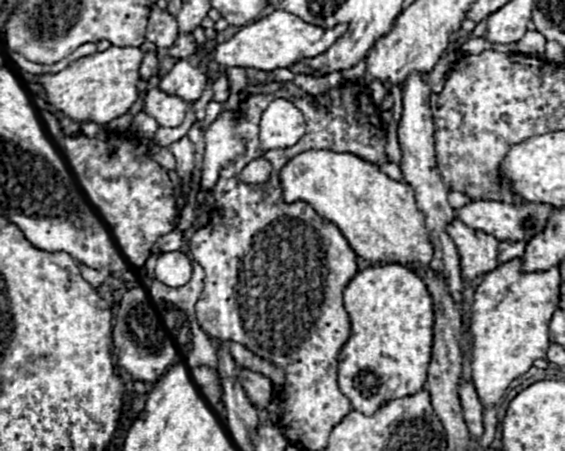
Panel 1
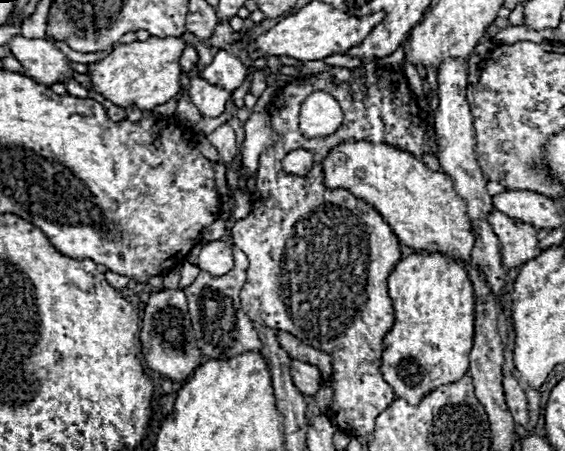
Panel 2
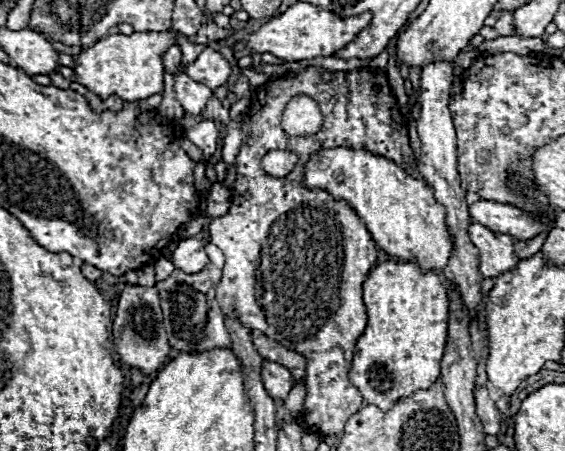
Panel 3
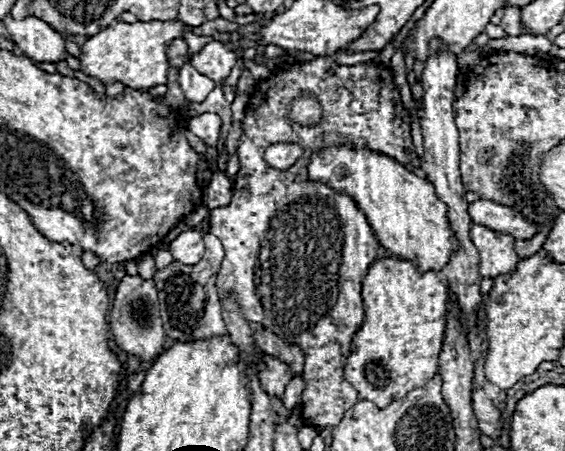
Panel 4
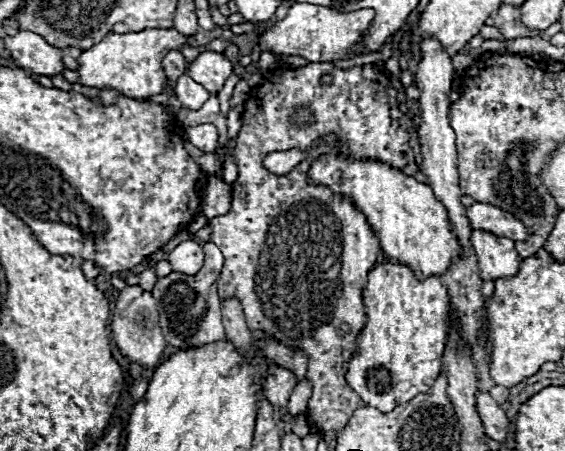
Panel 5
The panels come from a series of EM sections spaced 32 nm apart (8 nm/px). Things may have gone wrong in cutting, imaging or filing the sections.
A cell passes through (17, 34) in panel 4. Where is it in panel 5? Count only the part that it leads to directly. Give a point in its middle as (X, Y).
(28, 49)

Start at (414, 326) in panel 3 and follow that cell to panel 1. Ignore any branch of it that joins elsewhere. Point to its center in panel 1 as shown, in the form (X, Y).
(392, 314)

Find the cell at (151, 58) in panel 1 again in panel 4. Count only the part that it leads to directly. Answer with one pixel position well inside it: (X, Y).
(179, 57)

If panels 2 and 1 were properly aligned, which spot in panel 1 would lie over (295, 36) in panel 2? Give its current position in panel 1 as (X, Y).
(258, 45)

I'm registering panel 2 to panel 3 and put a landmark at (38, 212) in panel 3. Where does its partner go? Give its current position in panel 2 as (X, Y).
(60, 221)

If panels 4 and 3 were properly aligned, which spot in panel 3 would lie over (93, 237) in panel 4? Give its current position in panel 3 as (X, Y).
(93, 248)

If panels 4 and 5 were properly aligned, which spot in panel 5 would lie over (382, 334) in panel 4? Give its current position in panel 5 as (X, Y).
(384, 338)

